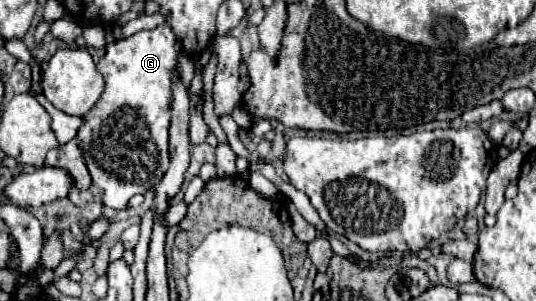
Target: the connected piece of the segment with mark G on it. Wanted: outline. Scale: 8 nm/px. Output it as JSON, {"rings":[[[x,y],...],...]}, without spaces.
{"rings":[[[161,24],[153,30],[137,32],[129,38],[109,42],[105,54],[97,62],[97,70],[105,80],[105,92],[83,118],[77,132],[77,140],[83,150],[85,166],[93,178],[93,184],[101,192],[103,204],[115,210],[123,210],[135,194],[145,194],[157,186],[157,180],[169,168],[169,126],[171,120],[171,76],[177,60],[177,38],[169,24]]]}

